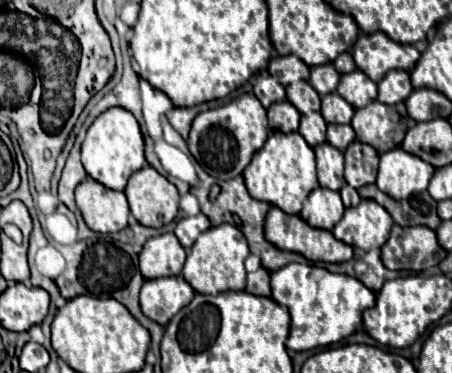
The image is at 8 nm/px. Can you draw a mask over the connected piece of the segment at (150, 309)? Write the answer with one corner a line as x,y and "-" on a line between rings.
182,275
160,277
146,281
140,291
142,313
160,323
162,327
194,297
194,289
184,281

